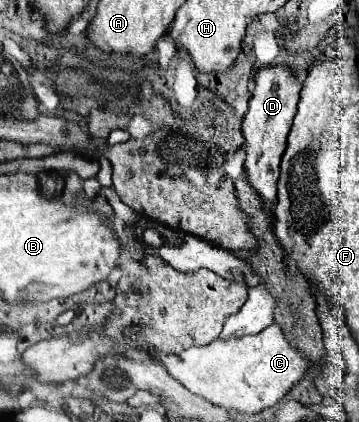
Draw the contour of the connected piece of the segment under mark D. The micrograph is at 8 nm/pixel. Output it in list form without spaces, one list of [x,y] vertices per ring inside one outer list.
[[[284,65],[258,69],[254,75],[254,93],[248,103],[248,113],[242,121],[242,133],[246,139],[246,161],[250,185],[260,193],[266,211],[272,209],[276,201],[276,181],[280,175],[280,157],[286,149],[286,135],[290,133],[292,119],[296,115],[298,93],[302,85],[298,77]]]

